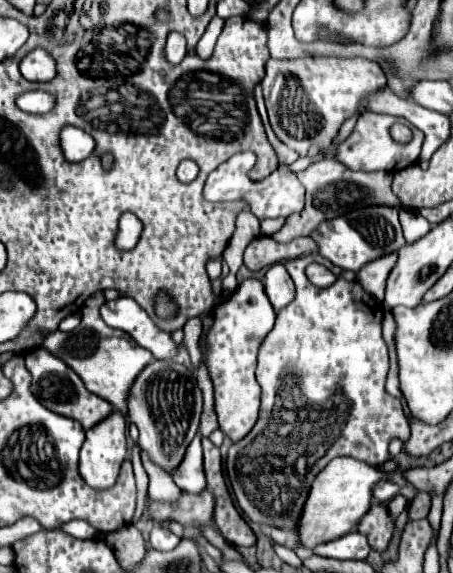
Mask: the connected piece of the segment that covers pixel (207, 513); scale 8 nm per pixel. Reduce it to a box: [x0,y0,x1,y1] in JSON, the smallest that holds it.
[153,489,213,539]

